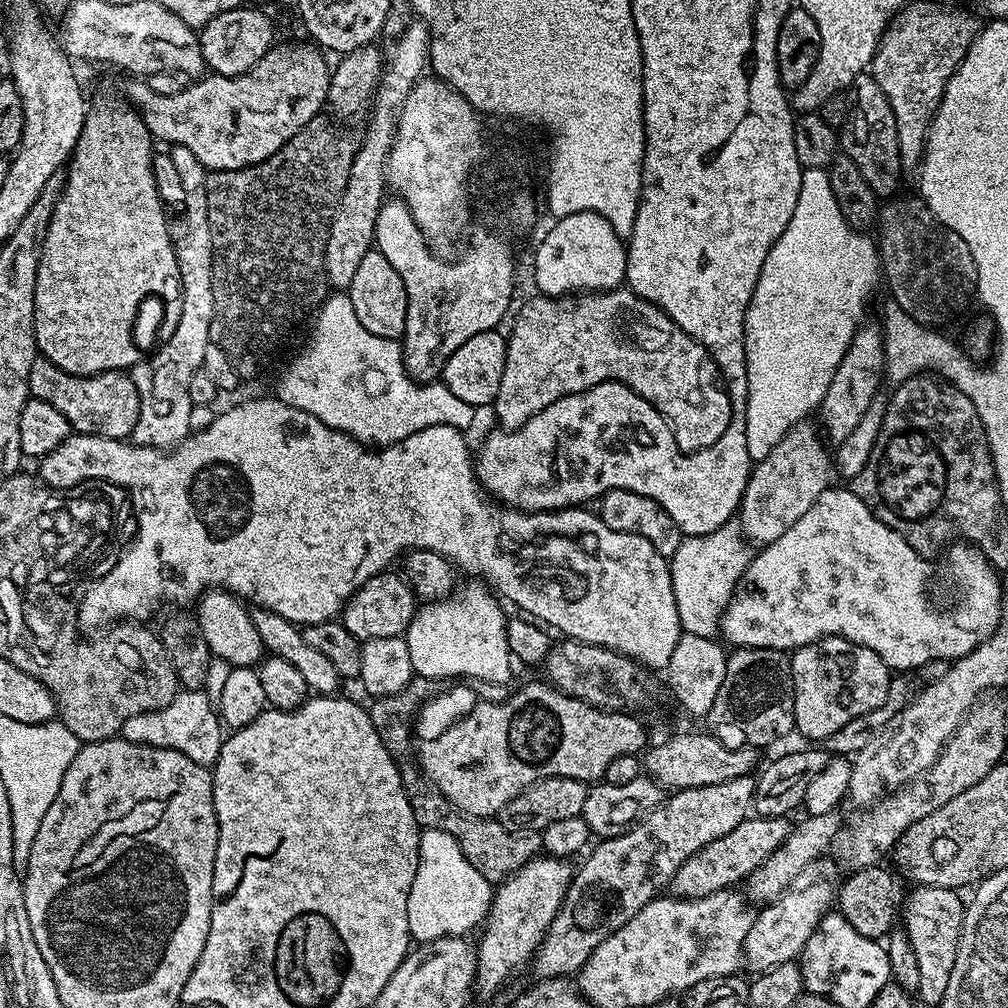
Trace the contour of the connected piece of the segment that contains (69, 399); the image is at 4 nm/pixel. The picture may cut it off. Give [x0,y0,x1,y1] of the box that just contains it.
[28,355,138,440]

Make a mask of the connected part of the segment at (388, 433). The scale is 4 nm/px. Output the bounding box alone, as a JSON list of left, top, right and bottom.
[275,294,477,446]

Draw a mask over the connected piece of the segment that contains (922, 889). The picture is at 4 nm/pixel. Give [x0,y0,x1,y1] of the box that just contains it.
[902,884,966,1006]

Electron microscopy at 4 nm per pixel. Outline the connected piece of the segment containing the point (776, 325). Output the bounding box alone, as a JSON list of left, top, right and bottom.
[744,169,882,462]

